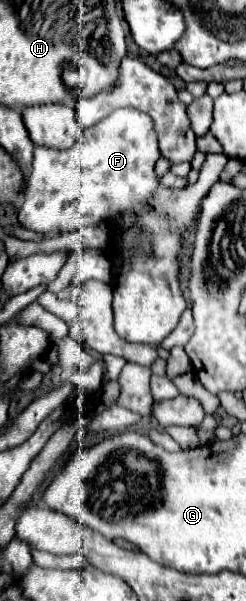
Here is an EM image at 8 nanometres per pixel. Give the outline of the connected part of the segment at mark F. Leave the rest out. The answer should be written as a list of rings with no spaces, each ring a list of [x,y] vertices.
[[[117,108],[109,116],[105,116],[99,124],[91,128],[79,126],[79,140],[67,148],[35,148],[33,170],[25,188],[25,204],[19,210],[19,222],[35,232],[47,234],[47,238],[59,236],[61,232],[79,230],[83,226],[99,224],[115,214],[125,214],[127,210],[137,210],[139,220],[137,226],[131,230],[151,234],[153,242],[153,258],[135,258],[123,260],[113,270],[113,314],[115,314],[115,332],[127,342],[141,342],[141,344],[161,344],[179,322],[181,312],[187,308],[187,302],[181,294],[177,284],[177,256],[181,250],[181,234],[197,220],[197,212],[201,208],[203,196],[209,188],[219,180],[223,166],[227,164],[227,156],[223,154],[207,154],[205,162],[199,170],[199,180],[183,190],[163,190],[157,186],[157,174],[153,166],[159,158],[157,136],[151,124],[151,118],[135,108]]]

